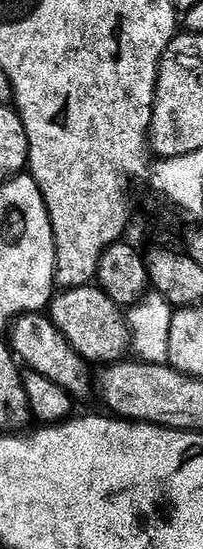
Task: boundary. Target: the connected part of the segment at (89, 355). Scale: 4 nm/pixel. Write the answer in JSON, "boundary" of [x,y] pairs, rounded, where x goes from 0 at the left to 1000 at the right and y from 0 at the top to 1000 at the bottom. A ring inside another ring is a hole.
{"boundary":[[[468,519],[340,523],[251,548],[241,577],[325,617],[429,659],[537,663],[586,658],[635,639],[650,617],[640,592],[606,563],[571,556],[498,523]]]}

